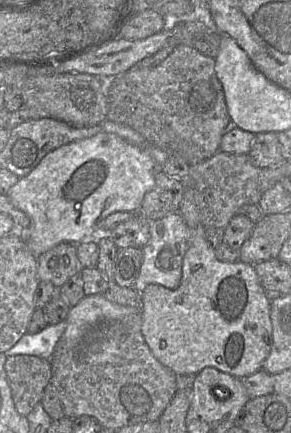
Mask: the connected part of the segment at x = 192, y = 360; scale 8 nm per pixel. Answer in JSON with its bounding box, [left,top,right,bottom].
[140,186,272,378]

